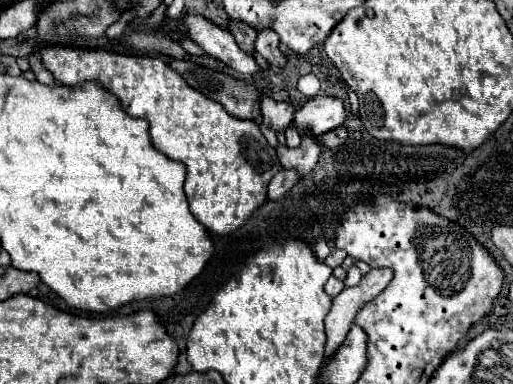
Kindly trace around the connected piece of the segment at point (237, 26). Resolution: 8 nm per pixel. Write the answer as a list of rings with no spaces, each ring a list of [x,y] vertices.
[[[231,22],[231,24],[229,24],[229,32],[235,36],[239,48],[241,48],[243,52],[247,52],[247,54],[253,56],[257,30],[251,30],[251,26],[243,26],[243,22]]]

